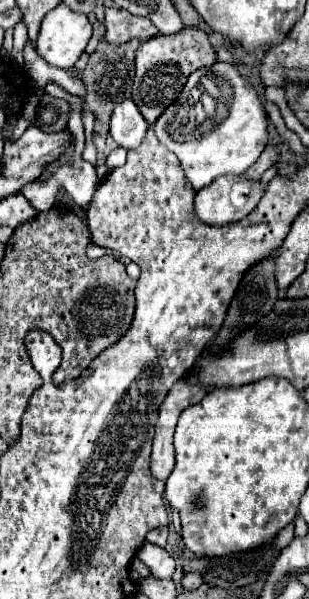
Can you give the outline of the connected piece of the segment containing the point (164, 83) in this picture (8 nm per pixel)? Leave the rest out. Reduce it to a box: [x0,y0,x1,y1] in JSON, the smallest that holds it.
[133,28,217,124]

